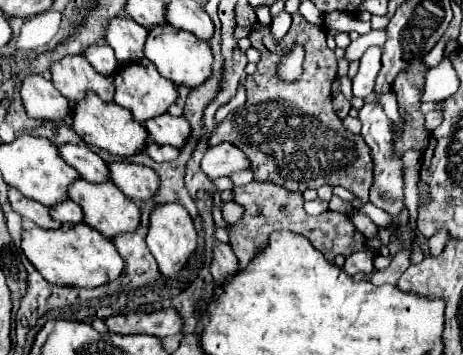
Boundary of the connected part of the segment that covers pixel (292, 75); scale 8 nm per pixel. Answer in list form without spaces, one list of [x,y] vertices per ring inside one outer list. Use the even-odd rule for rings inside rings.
[[[296,45],[292,49],[292,53],[288,57],[284,57],[284,61],[280,63],[280,69],[278,69],[278,75],[282,79],[288,79],[288,81],[294,81],[298,75],[300,75],[300,69],[302,69],[302,59],[304,59],[304,49],[300,49],[300,45]]]

